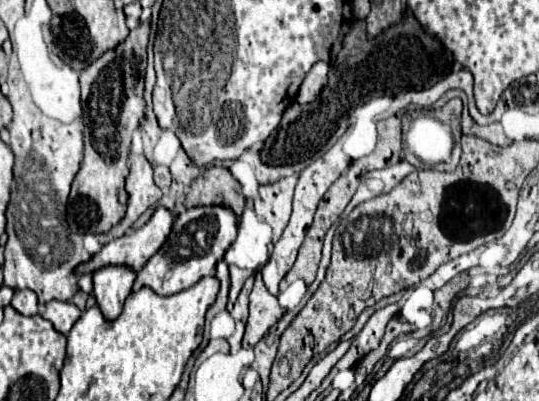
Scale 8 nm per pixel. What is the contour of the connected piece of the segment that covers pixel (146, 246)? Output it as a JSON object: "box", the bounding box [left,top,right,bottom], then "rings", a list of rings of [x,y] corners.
{"box":[80,207,176,273],"rings":[[[158,207],[144,227],[134,229],[134,231],[110,241],[108,245],[104,245],[104,249],[100,253],[96,253],[88,263],[80,265],[80,273],[96,271],[104,265],[128,265],[134,271],[140,271],[144,267],[144,263],[168,239],[174,219],[176,219],[174,211],[170,211],[166,207]]]}

